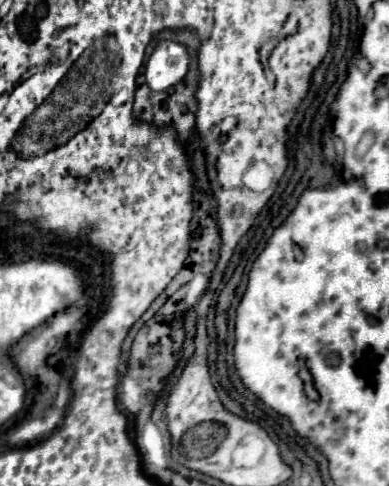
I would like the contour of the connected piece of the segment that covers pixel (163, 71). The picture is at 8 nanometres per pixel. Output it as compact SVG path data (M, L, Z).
M161 42L151 54L145 76L153 90L167 90L189 72L189 52L177 42Z

